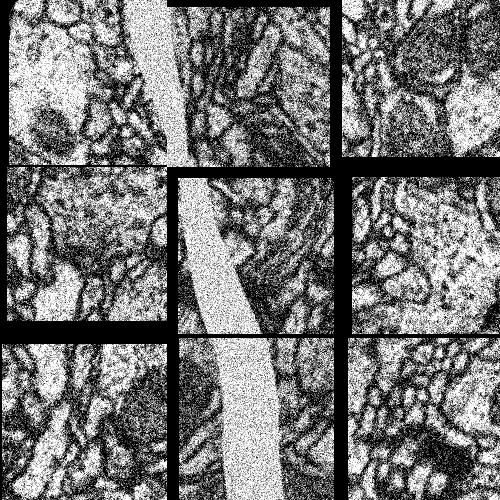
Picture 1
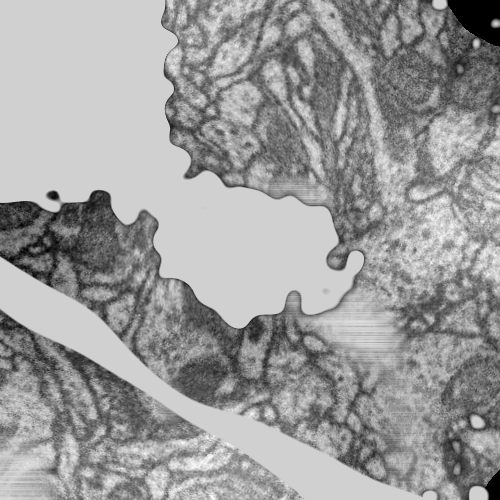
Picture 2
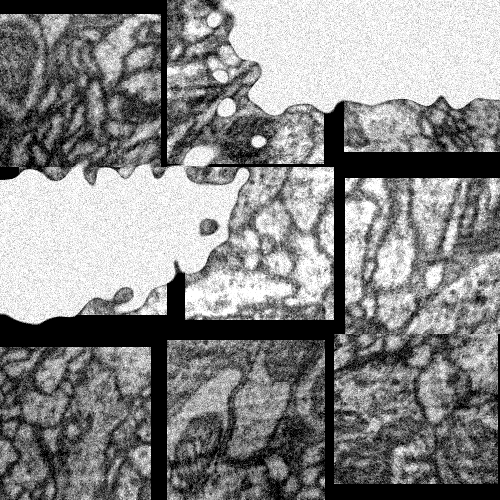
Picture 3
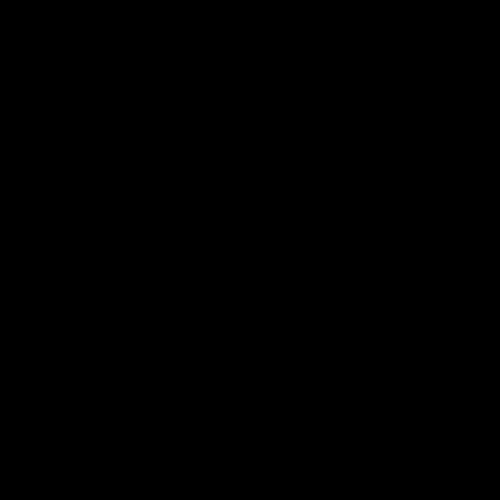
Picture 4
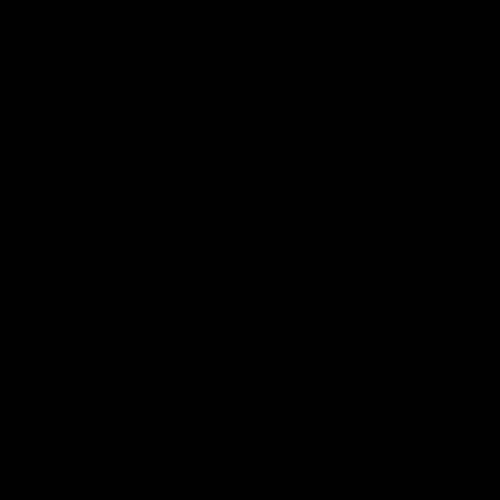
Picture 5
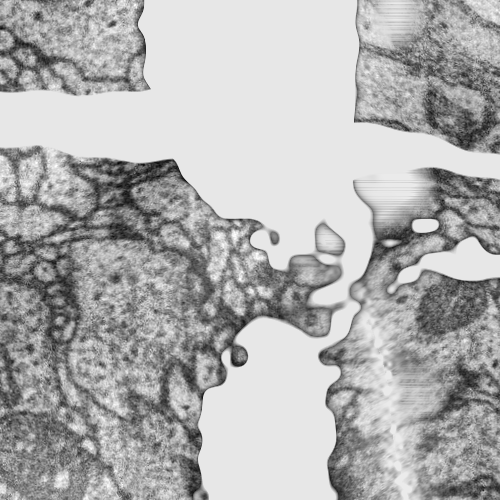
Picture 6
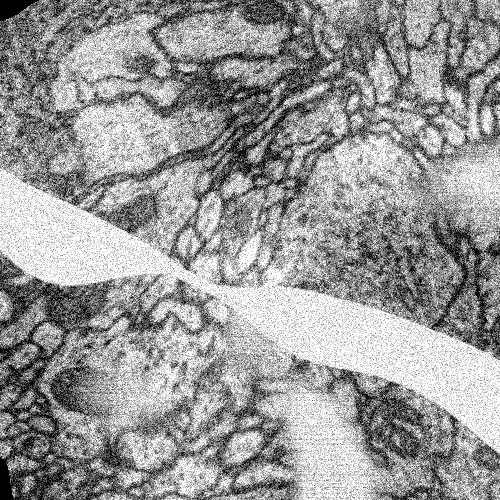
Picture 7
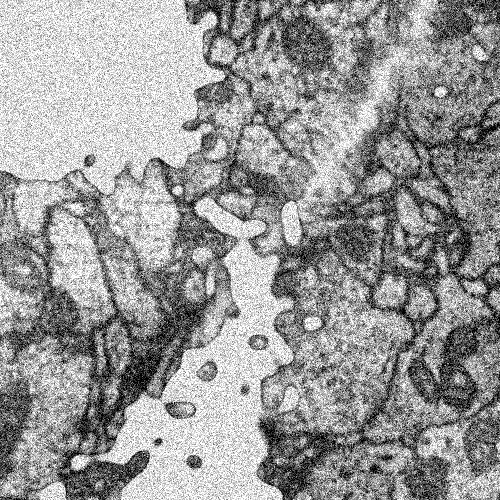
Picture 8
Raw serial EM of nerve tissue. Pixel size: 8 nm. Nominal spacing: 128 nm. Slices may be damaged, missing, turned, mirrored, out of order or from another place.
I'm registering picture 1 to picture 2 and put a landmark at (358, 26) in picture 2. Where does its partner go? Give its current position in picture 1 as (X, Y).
(358, 30)

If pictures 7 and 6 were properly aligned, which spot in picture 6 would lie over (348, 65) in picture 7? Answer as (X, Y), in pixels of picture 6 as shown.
(114, 175)

